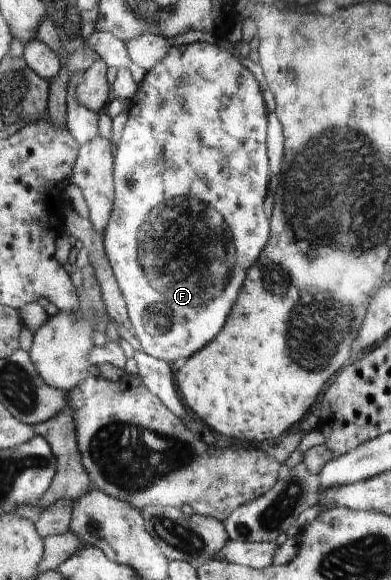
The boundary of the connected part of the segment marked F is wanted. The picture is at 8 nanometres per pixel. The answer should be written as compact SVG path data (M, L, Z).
M194 42L175 45L166 52L163 60L147 71L143 81L138 85L137 92L129 100L131 104L128 108L128 120L116 151L115 186L119 186L119 198L115 198L115 214L110 214L111 226L107 226L107 230L102 232L102 239L107 258L127 304L130 323L133 324L134 334L143 347L143 353L166 360L169 364L177 362L179 358L189 358L219 334L231 308L235 306L247 270L253 266L255 260L259 260L261 250L270 240L269 220L263 214L263 202L269 182L265 150L267 108L255 77L237 57L219 43Z

